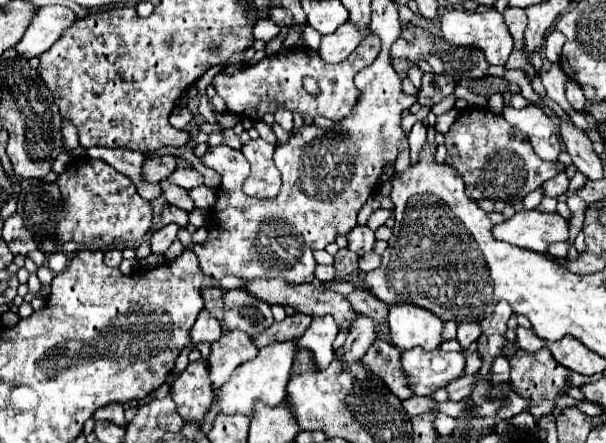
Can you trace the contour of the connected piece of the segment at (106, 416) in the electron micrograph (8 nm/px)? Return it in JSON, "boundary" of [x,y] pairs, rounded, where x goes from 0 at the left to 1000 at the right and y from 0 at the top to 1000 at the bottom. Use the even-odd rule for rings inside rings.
{"boundary":[[[172,916],[172,921],[158,926],[155,948],[178,948],[178,953],[185,953],[185,957],[208,962],[208,948],[205,948],[205,921],[201,921],[201,916]]]}

